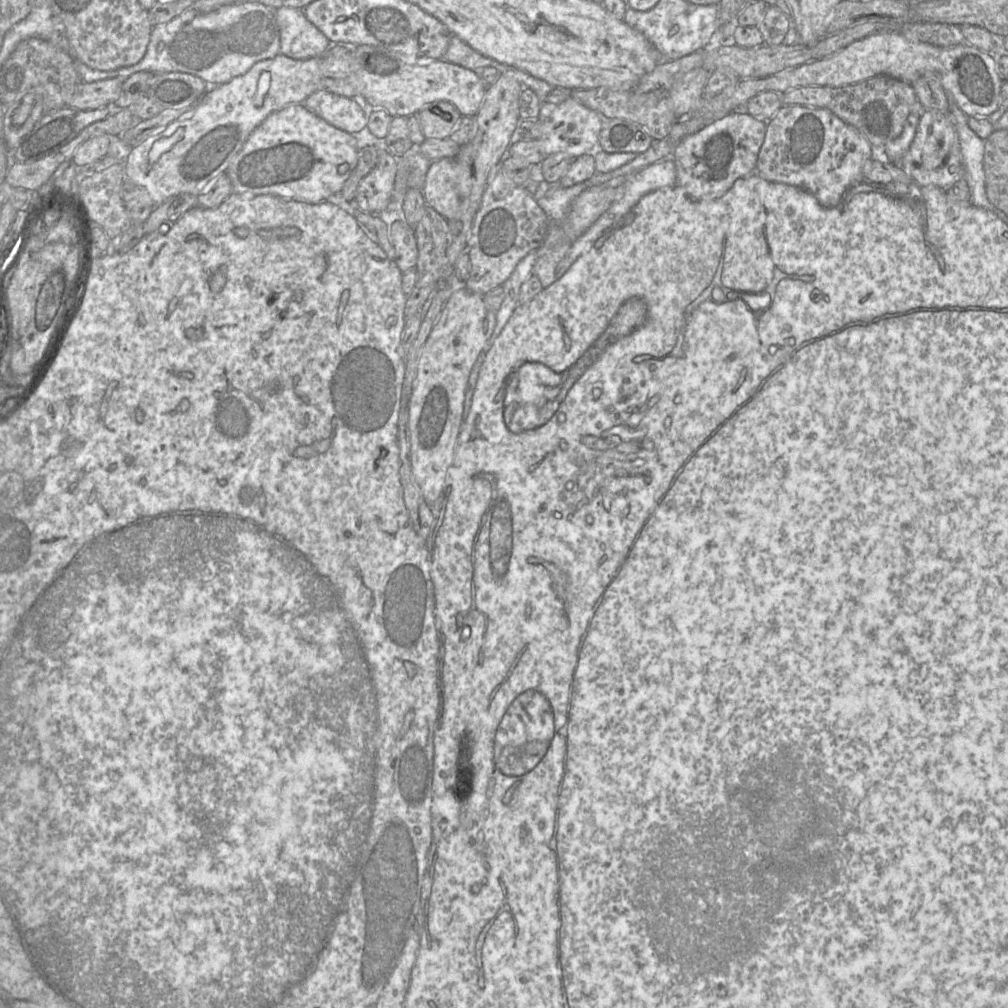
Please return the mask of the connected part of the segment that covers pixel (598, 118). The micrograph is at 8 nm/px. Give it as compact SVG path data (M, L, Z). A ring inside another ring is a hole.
M573 98L555 106L542 104L538 117L542 119L542 133L537 140L540 143L540 149L546 156L564 152L571 157L578 157L590 154L593 147L599 143L599 133L603 127L604 119L599 113Z

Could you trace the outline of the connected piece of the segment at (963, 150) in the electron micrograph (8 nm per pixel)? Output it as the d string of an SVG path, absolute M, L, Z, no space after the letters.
M949 98L949 113L923 110L915 137L899 165L922 187L947 189L964 177L970 187L970 203L994 211L986 194L984 150L985 140L970 129L968 116Z

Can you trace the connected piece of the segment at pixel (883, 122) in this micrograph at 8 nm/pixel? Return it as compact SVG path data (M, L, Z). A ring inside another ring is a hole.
M877 75L862 82L842 87L797 87L780 94L783 105L800 105L831 111L856 128L871 145L885 145L902 132L909 113L919 106L911 84L887 75Z

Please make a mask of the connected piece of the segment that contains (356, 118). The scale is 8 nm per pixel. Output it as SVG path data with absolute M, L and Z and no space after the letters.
M320 89L309 95L302 103L319 118L332 126L350 134L367 131L369 112L360 105L360 100L337 95L325 89Z

